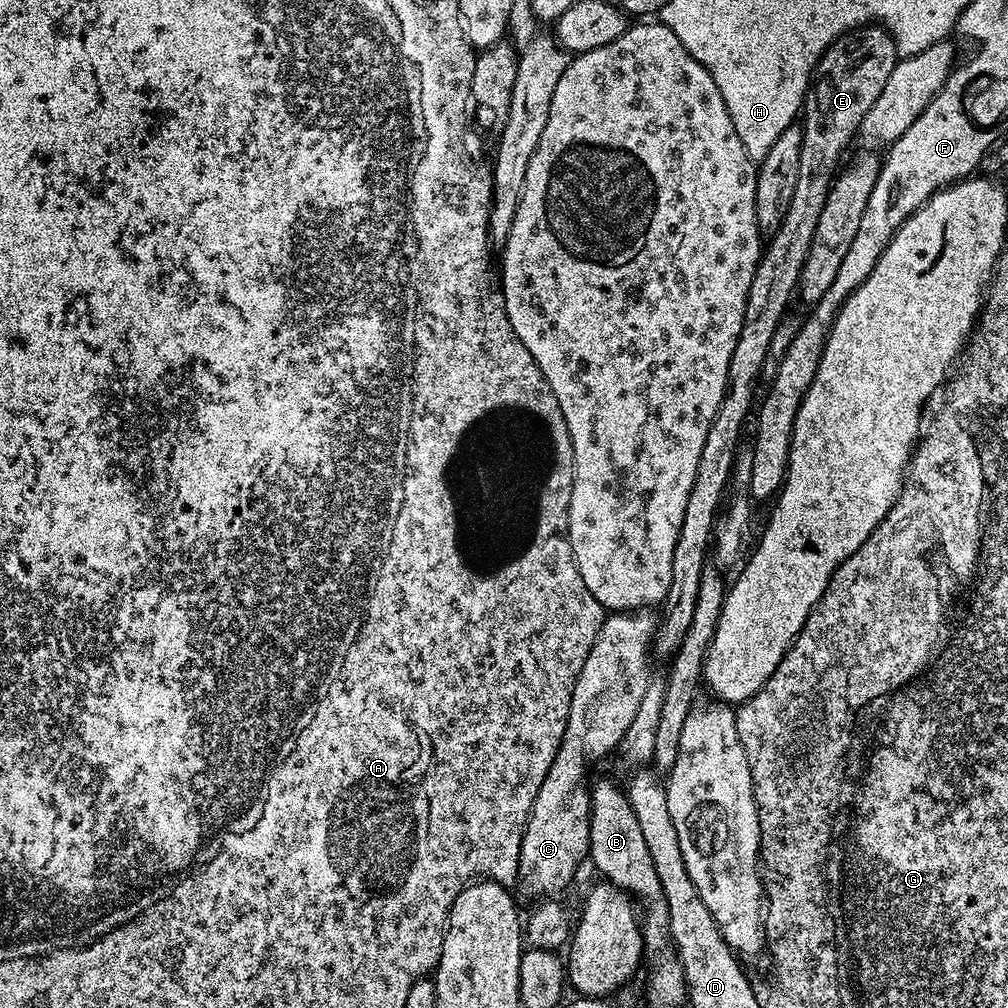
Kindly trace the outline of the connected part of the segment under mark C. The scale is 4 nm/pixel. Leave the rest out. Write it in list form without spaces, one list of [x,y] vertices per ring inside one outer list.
[[[633,610],[631,612],[618,612],[609,615],[604,621],[600,636],[594,642],[594,646],[588,652],[586,662],[582,666],[582,670],[578,678],[576,679],[576,685],[572,691],[572,697],[570,698],[570,714],[568,715],[568,721],[566,722],[566,730],[564,731],[564,737],[560,743],[560,749],[558,754],[554,758],[554,762],[550,766],[550,770],[546,774],[546,778],[542,782],[542,786],[538,790],[538,794],[534,798],[532,803],[532,809],[528,815],[528,822],[524,825],[524,837],[522,838],[522,846],[520,847],[520,875],[518,877],[518,888],[521,888],[528,896],[539,897],[541,894],[560,894],[564,887],[571,882],[576,876],[576,864],[585,863],[588,856],[588,843],[590,842],[590,814],[592,813],[592,794],[590,791],[590,779],[588,780],[588,760],[600,760],[603,756],[608,756],[619,749],[622,738],[626,734],[626,729],[630,727],[631,720],[634,719],[634,714],[638,714],[638,706],[642,706],[642,698],[646,694],[648,689],[648,682],[650,679],[650,673],[648,673],[648,656],[652,652],[652,638],[656,634],[656,628],[658,625],[657,617],[648,610]]]

